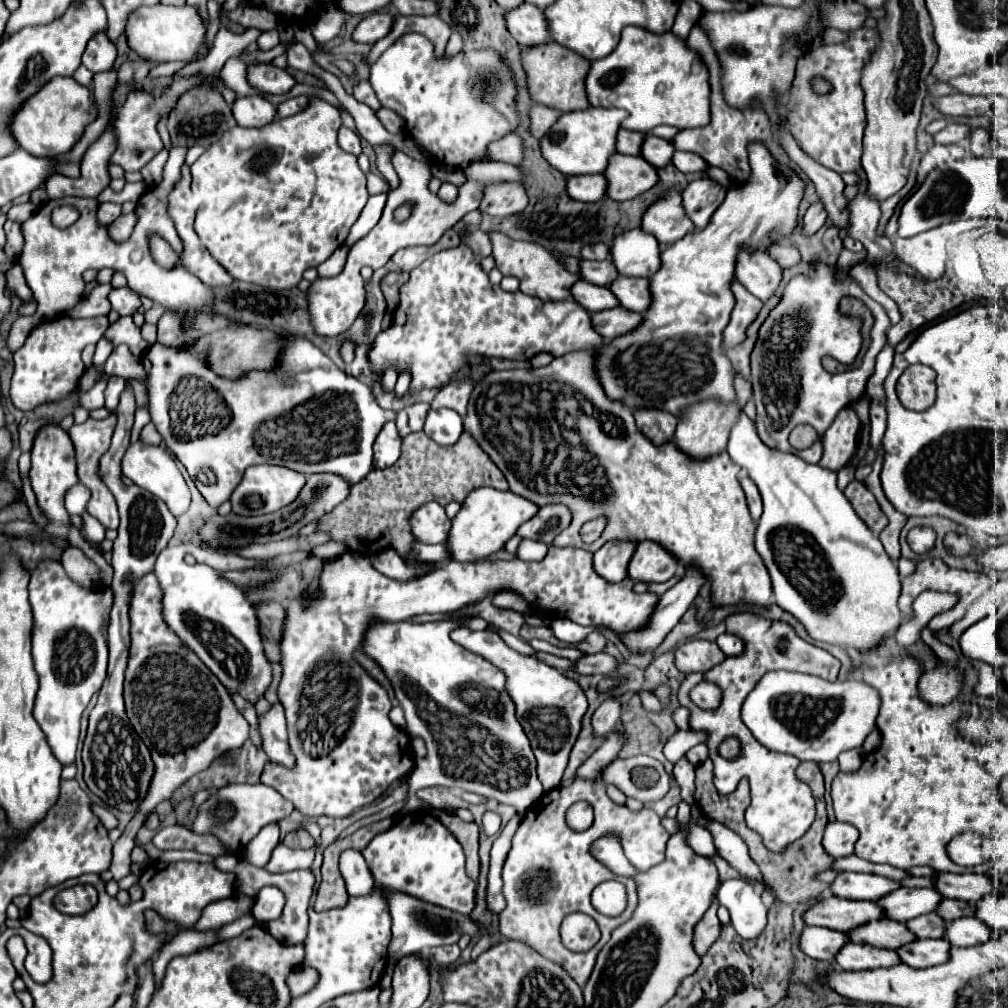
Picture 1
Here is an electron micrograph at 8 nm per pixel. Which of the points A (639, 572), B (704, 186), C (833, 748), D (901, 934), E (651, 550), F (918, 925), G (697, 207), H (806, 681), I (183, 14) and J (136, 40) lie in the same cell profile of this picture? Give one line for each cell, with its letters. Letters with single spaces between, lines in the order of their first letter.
A E
B G
C H
D
F
I J

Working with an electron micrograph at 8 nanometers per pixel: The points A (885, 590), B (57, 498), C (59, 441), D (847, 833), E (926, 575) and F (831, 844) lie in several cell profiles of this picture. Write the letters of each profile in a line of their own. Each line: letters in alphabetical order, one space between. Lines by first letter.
A
B C
D F
E

